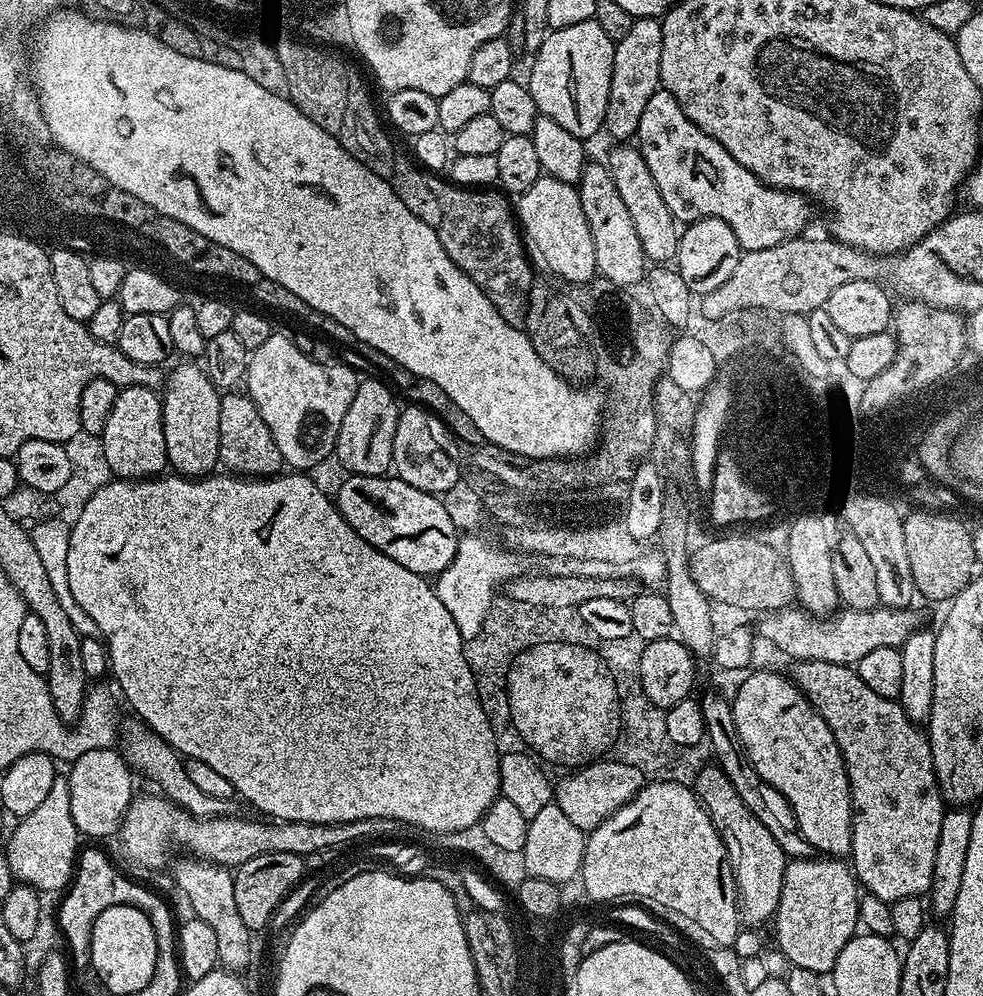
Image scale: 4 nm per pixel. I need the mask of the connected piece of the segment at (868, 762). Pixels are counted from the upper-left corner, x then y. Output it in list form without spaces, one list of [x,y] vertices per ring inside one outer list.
[[[801,660],[795,665],[794,683],[798,685],[818,714],[830,726],[848,771],[852,795],[852,850],[850,867],[863,891],[889,902],[911,896],[923,897],[931,889],[934,858],[938,854],[938,834],[946,811],[944,795],[936,781],[932,747],[928,733],[902,710],[899,699],[874,694],[856,673],[855,667],[834,662]]]

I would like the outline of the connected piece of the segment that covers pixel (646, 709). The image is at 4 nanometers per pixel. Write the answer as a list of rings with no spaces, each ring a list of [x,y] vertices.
[[[586,622],[576,624],[572,628],[572,636],[568,640],[584,640],[584,644],[600,644],[604,641],[604,655],[613,659],[616,667],[624,668],[621,676],[625,684],[622,695],[624,704],[620,708],[620,734],[616,737],[614,745],[615,759],[629,766],[636,766],[642,770],[645,777],[652,780],[669,780],[679,784],[695,785],[696,776],[700,773],[702,759],[696,748],[678,746],[670,739],[670,733],[666,730],[665,709],[654,706],[650,698],[646,698],[640,671],[642,670],[642,650],[646,641],[635,634],[617,640],[603,640],[586,626]]]

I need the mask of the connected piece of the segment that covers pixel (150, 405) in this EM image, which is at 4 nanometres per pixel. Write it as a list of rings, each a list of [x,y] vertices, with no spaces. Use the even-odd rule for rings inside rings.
[[[129,384],[121,388],[114,398],[110,418],[102,433],[106,462],[113,477],[121,480],[146,480],[155,478],[168,468],[166,434],[162,426],[161,397],[155,388]]]

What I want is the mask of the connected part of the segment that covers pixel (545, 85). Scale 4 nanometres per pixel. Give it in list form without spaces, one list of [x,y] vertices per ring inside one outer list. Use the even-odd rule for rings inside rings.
[[[593,18],[574,26],[553,28],[546,42],[531,57],[532,69],[526,83],[539,115],[554,118],[570,134],[589,138],[604,127],[610,98],[610,74],[614,66],[615,43]]]

